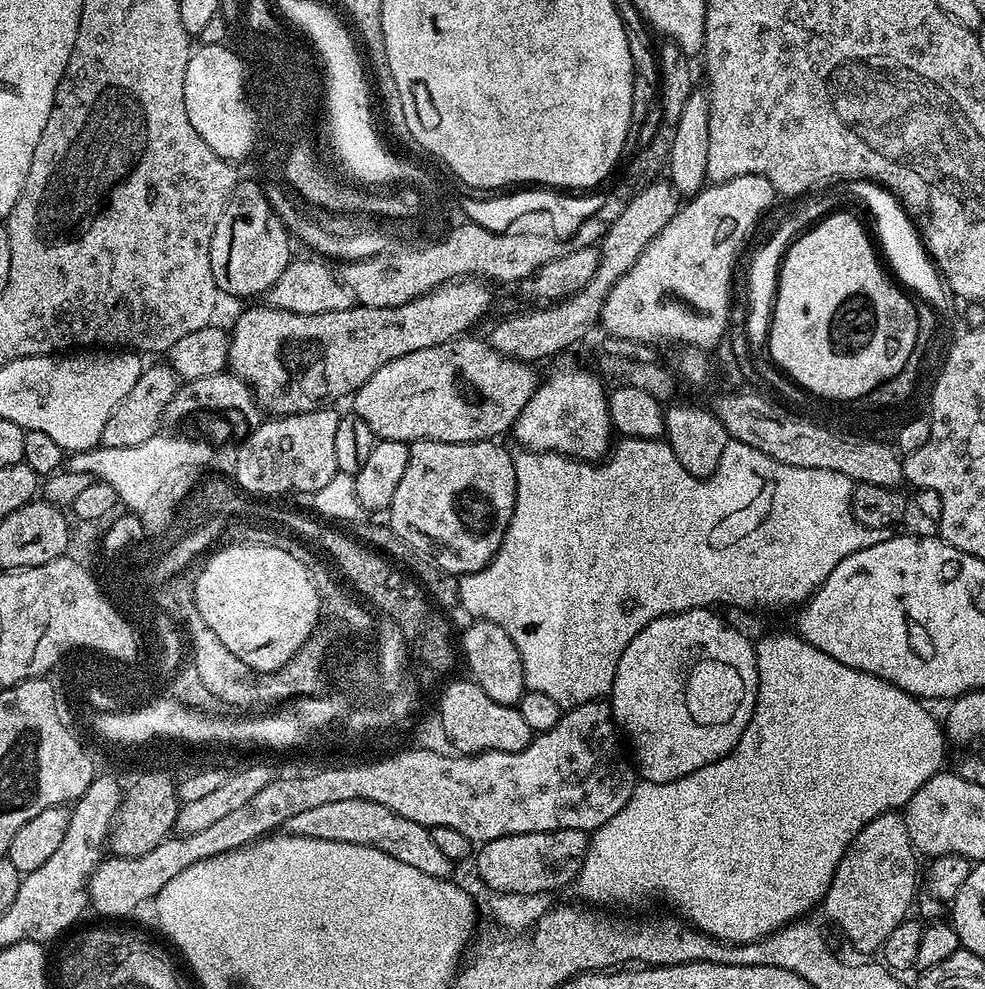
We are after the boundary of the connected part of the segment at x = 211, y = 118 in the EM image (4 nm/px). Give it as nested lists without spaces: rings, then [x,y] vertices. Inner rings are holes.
[[[224,44],[203,45],[193,51],[186,66],[186,118],[202,134],[202,142],[223,160],[241,162],[256,144],[256,116],[244,93],[245,61]]]

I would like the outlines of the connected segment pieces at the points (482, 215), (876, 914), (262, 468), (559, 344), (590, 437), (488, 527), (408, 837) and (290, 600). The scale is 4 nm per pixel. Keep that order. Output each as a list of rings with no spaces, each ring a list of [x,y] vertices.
[[[522,188],[503,194],[494,194],[492,198],[476,198],[472,202],[471,223],[480,225],[491,232],[509,232],[524,220],[522,231],[527,236],[551,240],[553,244],[567,247],[570,238],[577,232],[578,226],[604,209],[604,198],[599,192],[587,194],[567,194],[548,188]]]
[[[896,810],[884,812],[862,826],[854,842],[850,842],[824,896],[822,908],[836,916],[837,926],[858,951],[879,953],[894,926],[909,919],[918,891],[916,860],[918,853],[910,842],[906,822]]]
[[[335,407],[319,408],[317,412],[303,412],[293,416],[278,416],[265,419],[254,429],[251,429],[238,444],[237,468],[234,480],[245,493],[257,492],[257,497],[284,496],[287,492],[307,492],[313,494],[322,490],[324,486],[337,474],[337,455],[334,454],[334,438],[338,435],[338,422],[341,413],[335,412]]]
[[[653,182],[646,185],[637,196],[632,197],[623,205],[624,209],[616,216],[616,221],[607,225],[606,231],[599,241],[600,249],[600,265],[594,274],[594,278],[590,278],[590,282],[586,282],[586,286],[582,290],[578,290],[578,294],[574,294],[565,300],[558,300],[549,303],[547,306],[536,306],[533,312],[518,312],[514,316],[508,316],[505,320],[500,320],[492,328],[492,333],[486,336],[489,344],[494,350],[498,350],[498,354],[502,354],[511,360],[521,360],[527,364],[539,365],[539,360],[548,360],[551,356],[556,356],[559,352],[564,352],[567,348],[572,348],[588,331],[599,325],[600,315],[602,314],[602,306],[606,302],[606,294],[610,294],[612,287],[618,282],[618,278],[622,278],[622,274],[626,274],[626,270],[630,270],[630,266],[634,266],[634,262],[638,262],[638,258],[642,254],[642,250],[646,250],[646,246],[654,239],[662,230],[662,226],[666,226],[666,222],[670,222],[670,218],[674,218],[678,207],[678,193],[671,183]]]
[[[564,368],[561,372],[556,372],[553,376],[548,377],[545,382],[542,382],[542,396],[544,392],[544,400],[540,400],[539,395],[534,395],[530,398],[530,402],[526,402],[526,406],[522,410],[522,414],[518,414],[514,425],[514,433],[516,432],[516,440],[520,443],[521,449],[529,452],[557,452],[563,456],[570,456],[574,460],[587,460],[589,462],[599,461],[601,458],[607,457],[610,451],[610,445],[613,443],[614,429],[612,426],[612,418],[608,413],[608,392],[603,379],[595,371],[587,372],[584,368]]]
[[[413,440],[408,449],[410,462],[406,462],[406,474],[402,474],[402,482],[398,482],[392,504],[386,510],[387,523],[398,538],[410,542],[410,546],[424,552],[438,562],[442,570],[452,572],[458,578],[482,570],[498,554],[514,514],[516,471],[513,453],[508,453],[496,440],[479,440],[469,444]]]
[[[356,798],[347,802],[326,802],[302,814],[294,814],[294,818],[284,824],[283,831],[289,836],[322,838],[326,842],[350,842],[377,848],[390,854],[390,858],[398,858],[398,862],[406,862],[406,866],[414,866],[414,870],[422,870],[422,874],[430,874],[439,880],[447,880],[453,875],[454,862],[438,850],[429,829],[418,822],[410,822],[410,818],[402,818],[402,814],[394,814],[394,810],[378,802]]]
[[[246,542],[250,544],[232,544],[229,548],[224,548],[221,552],[216,552],[204,564],[204,569],[200,572],[200,577],[194,583],[194,595],[196,597],[196,605],[198,606],[198,614],[200,618],[206,622],[206,626],[210,626],[210,630],[214,630],[214,634],[218,634],[218,638],[222,642],[222,646],[226,646],[226,650],[230,654],[238,654],[238,658],[242,658],[242,662],[246,662],[246,666],[253,672],[277,672],[282,666],[286,666],[292,660],[293,654],[297,652],[311,634],[317,628],[322,620],[322,592],[312,581],[312,576],[308,573],[308,568],[296,556],[291,556],[284,548],[275,548],[272,544],[252,544],[256,542]]]

